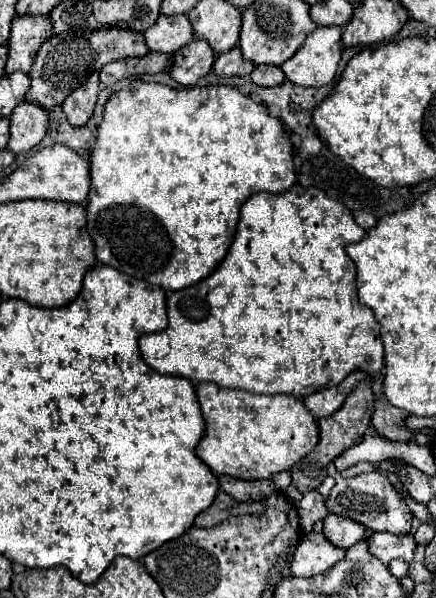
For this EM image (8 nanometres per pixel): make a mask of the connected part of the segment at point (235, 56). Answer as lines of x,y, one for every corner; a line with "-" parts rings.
238,47
222,53
216,57
214,61
214,67
212,71
216,75
222,75
222,77
234,77
234,75
250,75
254,69
254,63
242,59
242,51
238,51

